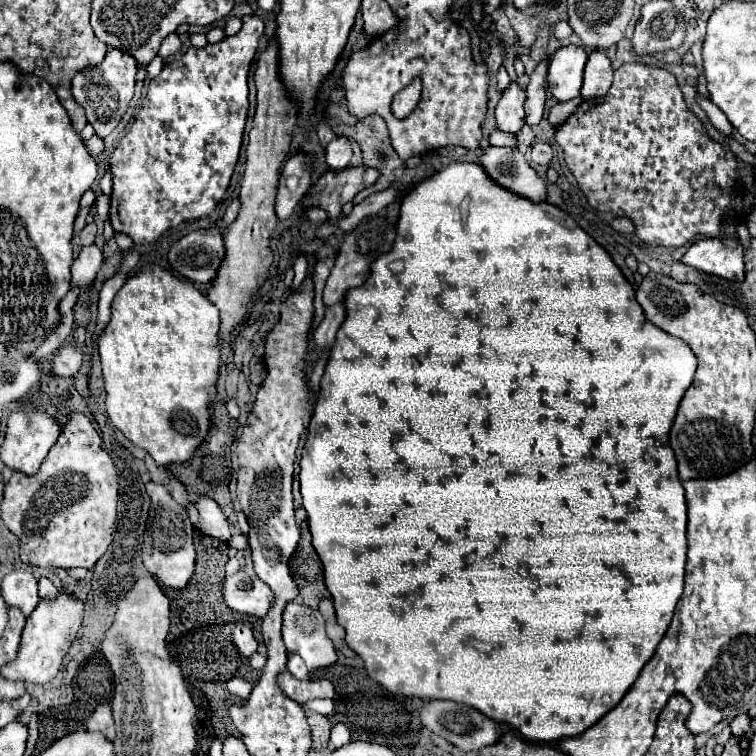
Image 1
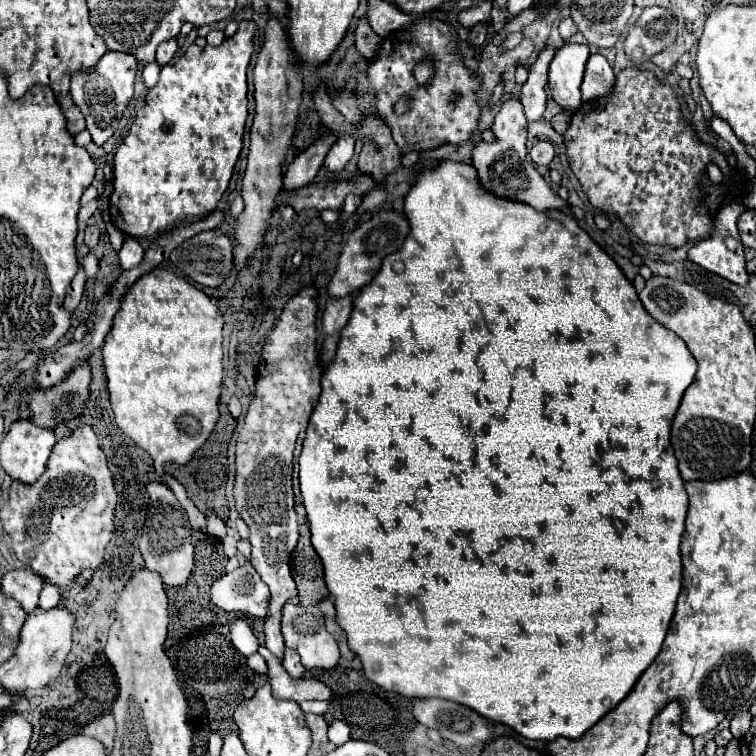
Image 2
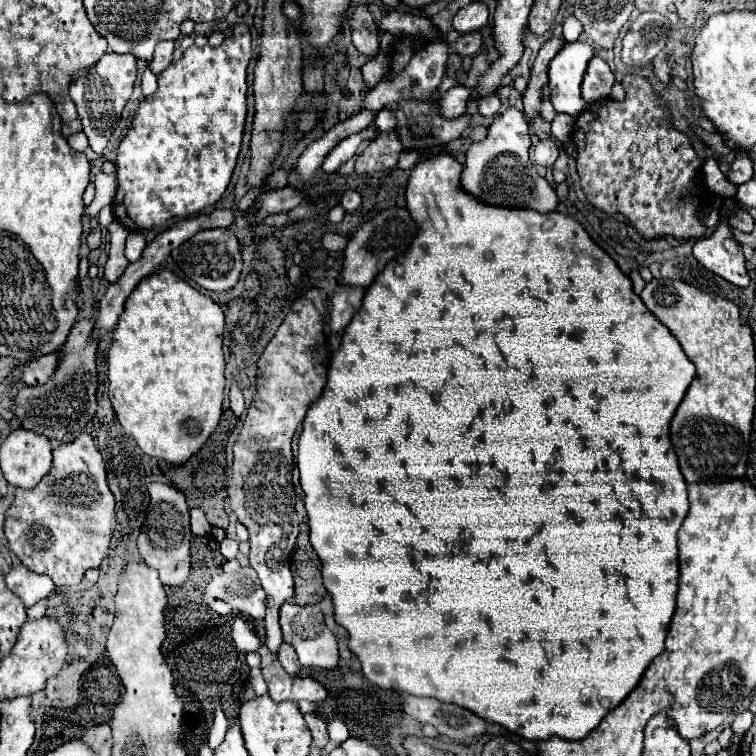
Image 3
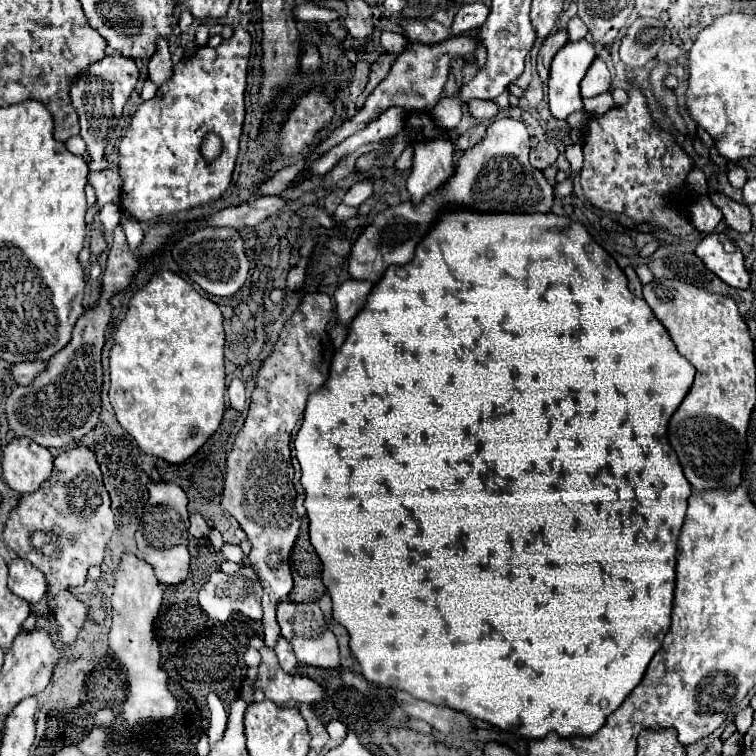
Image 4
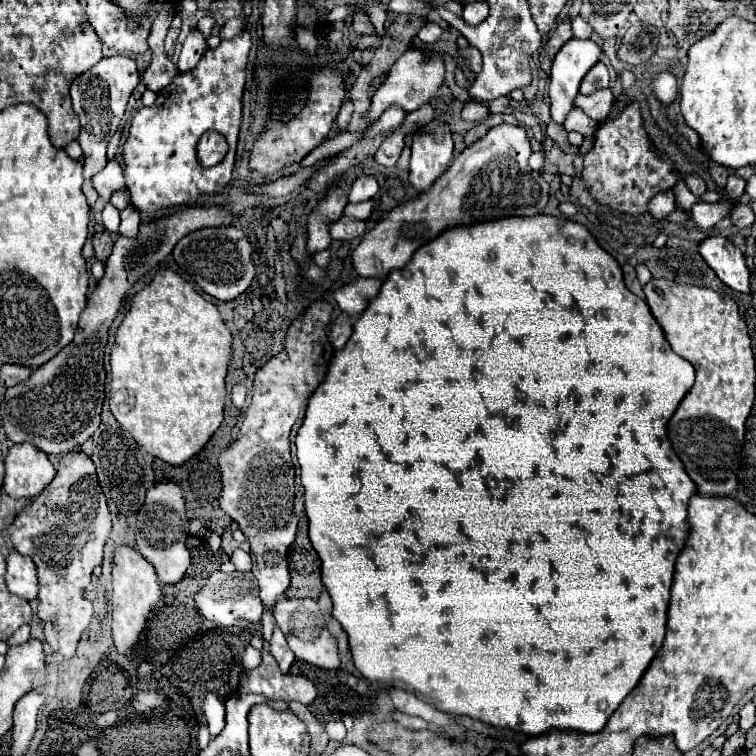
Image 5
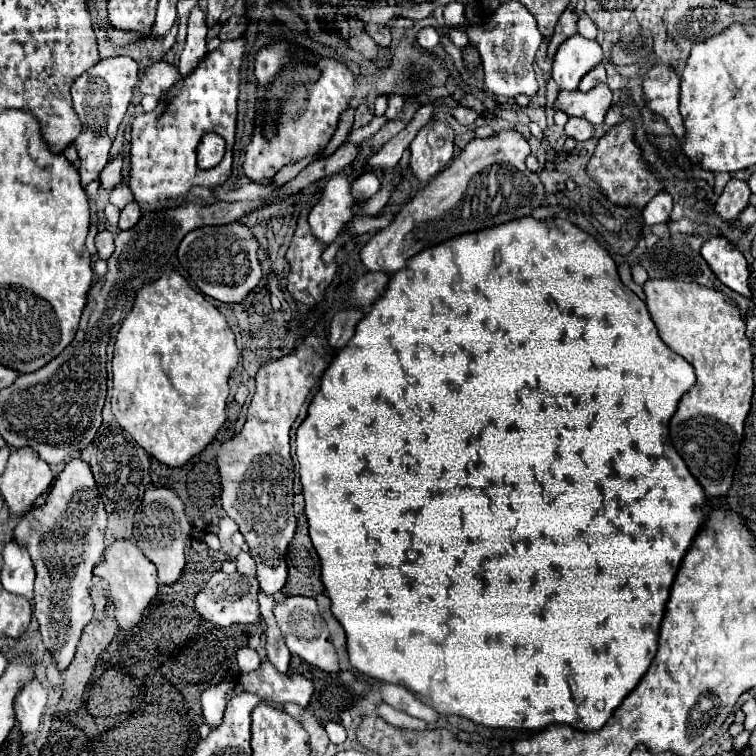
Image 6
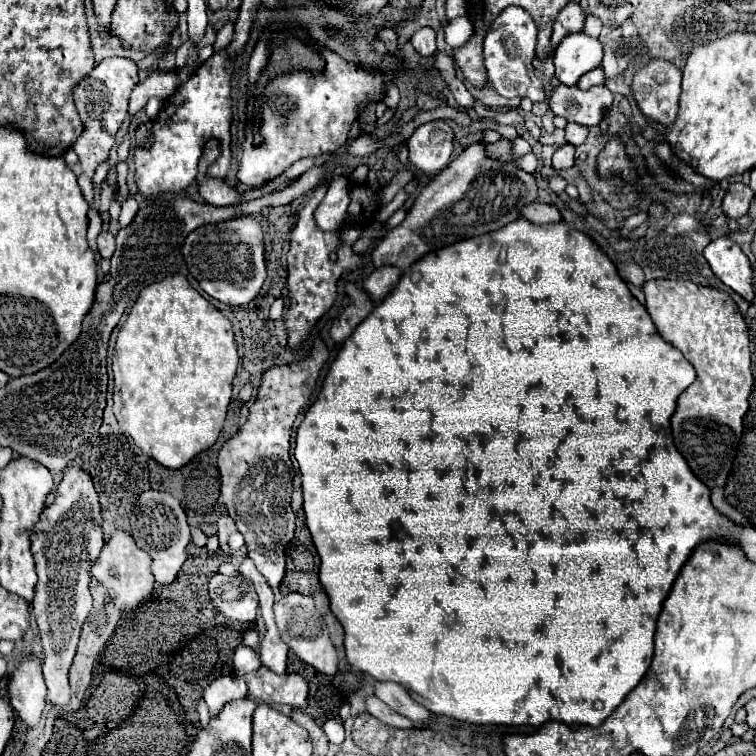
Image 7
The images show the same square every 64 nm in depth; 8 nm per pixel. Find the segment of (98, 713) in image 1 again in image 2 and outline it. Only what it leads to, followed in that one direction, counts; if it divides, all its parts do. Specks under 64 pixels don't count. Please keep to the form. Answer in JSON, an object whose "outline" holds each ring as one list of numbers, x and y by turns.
{"outline":[[110,712,98,716,94,722,90,722,90,724,84,726,84,734,86,734,86,736,94,736,94,738,98,738,98,740,106,746,108,754,110,754,110,750,112,750,114,732,116,732,116,726,114,726,114,718,112,718]]}

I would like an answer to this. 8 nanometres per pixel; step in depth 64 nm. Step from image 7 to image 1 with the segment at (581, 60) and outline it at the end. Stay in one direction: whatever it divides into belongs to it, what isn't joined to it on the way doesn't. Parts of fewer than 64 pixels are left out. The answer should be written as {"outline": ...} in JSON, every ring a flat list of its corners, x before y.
{"outline":[[562,46,550,56,548,64,548,90,560,102,566,102,580,94,582,72,586,64,586,52,582,46]]}

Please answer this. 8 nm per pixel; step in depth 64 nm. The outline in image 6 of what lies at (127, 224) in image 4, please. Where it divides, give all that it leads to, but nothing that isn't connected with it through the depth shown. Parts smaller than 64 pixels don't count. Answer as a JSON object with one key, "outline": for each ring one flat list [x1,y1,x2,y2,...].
{"outline":[[130,202,130,204,122,210,122,214,120,214,120,224,118,224,118,228,120,228,120,230,130,230,132,226,136,226,136,222,140,220,140,216,142,216,140,206,138,206,136,202]]}

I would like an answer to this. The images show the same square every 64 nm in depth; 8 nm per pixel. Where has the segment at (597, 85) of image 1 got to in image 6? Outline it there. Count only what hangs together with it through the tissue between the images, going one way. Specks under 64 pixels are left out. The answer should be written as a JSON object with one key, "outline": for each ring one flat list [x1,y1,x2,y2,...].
{"outline":[[598,64,596,68,592,68,584,78,582,78,582,82,580,82,580,90,582,92,588,92,588,90,592,90,596,84,600,84,600,82,606,82,606,70,604,70,604,64]]}

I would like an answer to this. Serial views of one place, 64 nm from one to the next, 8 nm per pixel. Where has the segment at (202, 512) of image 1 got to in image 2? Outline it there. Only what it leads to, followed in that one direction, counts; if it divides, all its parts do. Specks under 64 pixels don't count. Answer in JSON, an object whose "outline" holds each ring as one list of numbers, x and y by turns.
{"outline":[[208,510,206,512,206,532,216,536,216,538,224,538,228,534,228,526,224,524,224,520,214,512,214,510]]}

